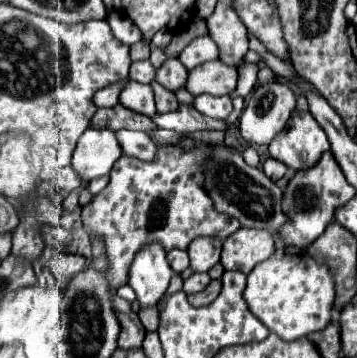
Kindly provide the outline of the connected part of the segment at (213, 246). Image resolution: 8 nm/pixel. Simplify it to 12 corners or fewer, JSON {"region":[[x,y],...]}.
{"region":[[196,238],[188,246],[190,268],[208,272],[220,262],[222,240]]}

